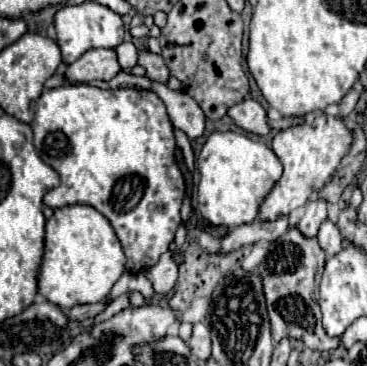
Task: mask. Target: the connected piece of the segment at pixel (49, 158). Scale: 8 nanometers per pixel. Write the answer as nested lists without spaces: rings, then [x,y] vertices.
[[[89,84],[59,86],[45,90],[35,104],[35,150],[39,158],[59,172],[61,184],[49,190],[43,202],[49,208],[71,204],[87,204],[97,208],[113,226],[123,244],[129,272],[145,272],[155,266],[175,240],[181,224],[181,204],[185,200],[185,180],[175,162],[173,124],[165,112],[165,104],[151,90],[117,88],[101,90]]]

